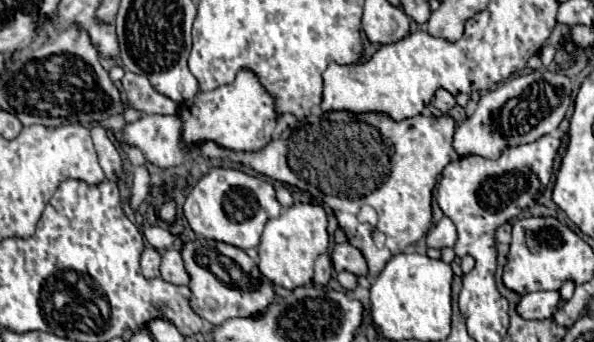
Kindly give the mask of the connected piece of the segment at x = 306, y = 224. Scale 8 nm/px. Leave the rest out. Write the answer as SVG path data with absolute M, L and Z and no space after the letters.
M294 202L290 208L286 208L286 212L276 218L276 220L268 220L266 228L262 232L260 238L260 246L258 246L258 266L260 272L264 276L268 276L274 284L284 286L288 290L294 290L298 286L304 286L308 282L312 282L314 276L314 260L324 254L328 250L328 232L326 232L326 210L320 204L312 204L312 202Z

